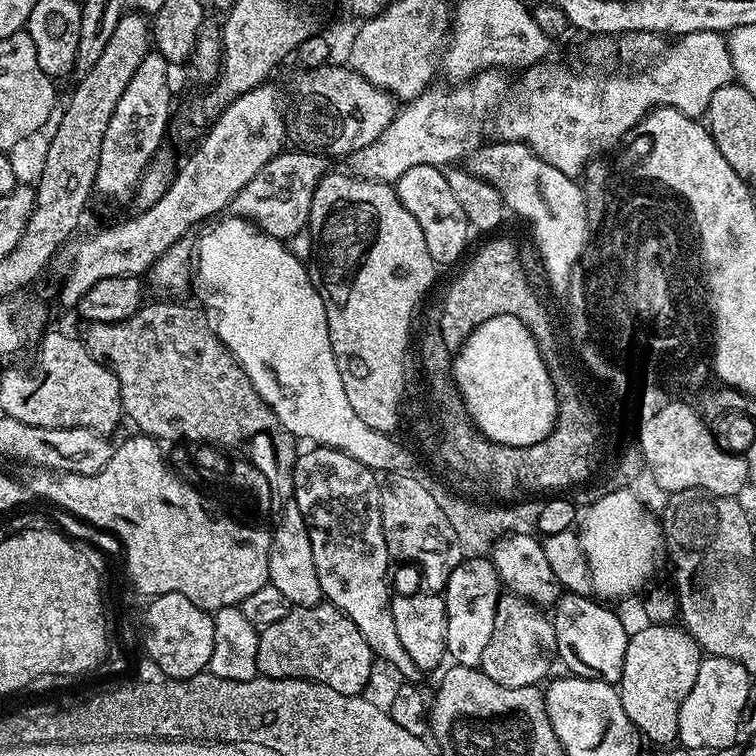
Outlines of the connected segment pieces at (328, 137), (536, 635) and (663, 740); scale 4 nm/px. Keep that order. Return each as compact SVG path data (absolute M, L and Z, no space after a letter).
M329 62L323 68L310 68L299 73L301 76L296 80L296 88L300 91L300 100L296 104L296 109L290 112L290 132L301 149L325 157L344 156L351 157L352 153L370 146L390 126L390 122L398 111L398 101L395 96L391 96L386 90L371 84L366 78L362 78L358 73L353 72L348 66L339 68L336 62Z
M511 594L501 595L500 604L496 607L494 634L490 634L490 642L486 642L486 650L482 650L480 659L479 669L486 674L486 678L494 678L498 686L510 686L511 688L531 684L539 685L540 679L551 670L552 660L554 664L556 659L556 639L551 615L541 605L531 604L526 598Z
M645 623L643 627L633 631L628 638L618 685L622 710L626 710L626 718L634 722L647 743L649 740L659 746L672 746L678 740L678 710L682 710L686 694L694 690L702 649L690 633L675 623Z

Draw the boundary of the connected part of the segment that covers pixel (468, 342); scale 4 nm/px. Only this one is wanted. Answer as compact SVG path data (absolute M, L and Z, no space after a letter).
M498 314L498 318L486 318L486 322L482 322L477 328L473 328L472 331L469 332L467 338L463 344L460 345L454 356L454 388L455 391L459 392L465 410L471 417L476 431L480 432L485 438L493 440L494 443L512 447L534 446L535 443L540 443L543 439L546 439L556 424L555 390L551 384L550 374L547 372L547 366L540 357L539 348L535 344L535 339L532 337L530 329L527 328L522 321L514 318L510 314Z

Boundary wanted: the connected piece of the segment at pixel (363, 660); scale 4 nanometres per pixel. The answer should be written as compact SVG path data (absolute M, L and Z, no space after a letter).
M329 602L289 607L286 618L259 629L258 673L272 680L313 680L347 696L361 695L372 676L374 655L361 630Z

